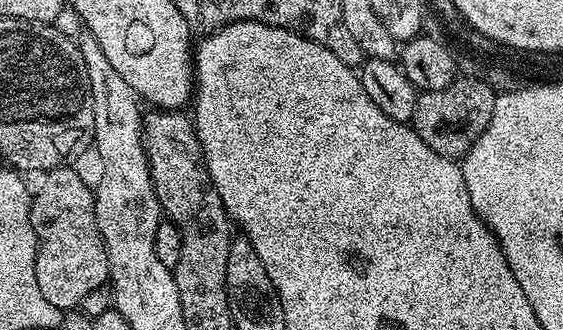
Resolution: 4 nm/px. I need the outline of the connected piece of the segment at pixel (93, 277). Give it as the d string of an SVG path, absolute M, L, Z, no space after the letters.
M71 166L24 173L29 185L31 226L37 240L35 280L43 298L62 312L78 307L109 277L106 246L94 214L94 193Z

